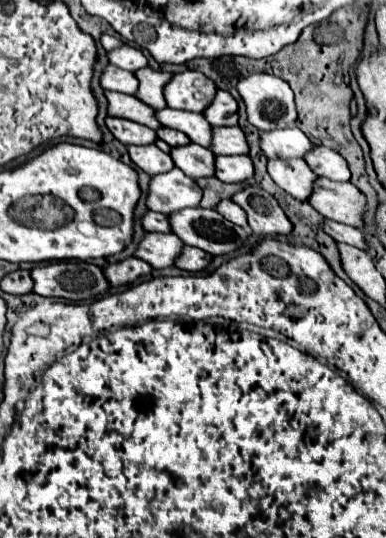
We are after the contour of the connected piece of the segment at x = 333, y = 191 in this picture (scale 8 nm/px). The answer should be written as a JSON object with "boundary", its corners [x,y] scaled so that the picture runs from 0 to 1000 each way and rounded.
{"boundary":[[[826,329],[826,336],[816,336],[816,351],[806,359],[801,377],[847,407],[909,422],[940,422],[935,396],[946,392],[946,366],[909,340],[873,340]]]}

